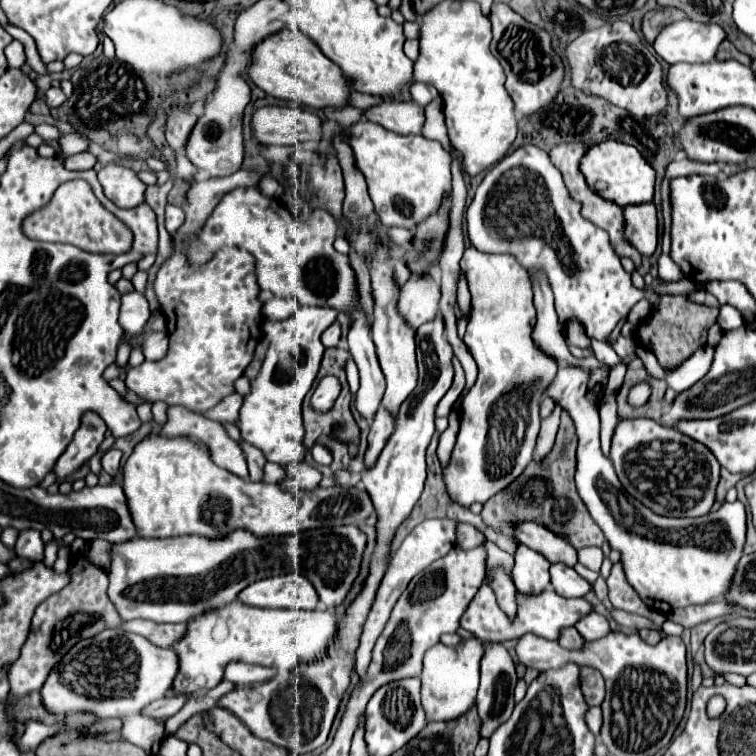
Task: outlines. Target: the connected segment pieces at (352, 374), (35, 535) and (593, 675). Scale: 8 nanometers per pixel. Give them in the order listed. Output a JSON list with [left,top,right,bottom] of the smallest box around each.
[[346,358,358,392],[18,532,44,560],[580,666,606,706]]

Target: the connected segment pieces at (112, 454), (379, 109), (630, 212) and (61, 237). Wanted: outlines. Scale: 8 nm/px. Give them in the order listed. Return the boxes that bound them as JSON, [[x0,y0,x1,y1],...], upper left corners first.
[[102,448,122,478],[366,102,424,134],[624,202,658,256],[24,180,132,254]]

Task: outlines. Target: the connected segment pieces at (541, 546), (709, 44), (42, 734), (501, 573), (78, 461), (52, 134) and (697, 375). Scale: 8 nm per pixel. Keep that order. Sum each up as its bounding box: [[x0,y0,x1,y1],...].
[[516,522,578,568],[654,20,724,64],[18,722,58,754],[482,540,516,618],[52,412,108,484],[34,124,60,142],[666,344,714,392]]

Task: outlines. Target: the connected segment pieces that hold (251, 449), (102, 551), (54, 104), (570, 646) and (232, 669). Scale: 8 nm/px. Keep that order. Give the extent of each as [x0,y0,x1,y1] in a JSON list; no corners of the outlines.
[[242,442,266,482],[86,540,112,572],[46,88,66,108],[558,628,584,650],[224,662,276,686]]

